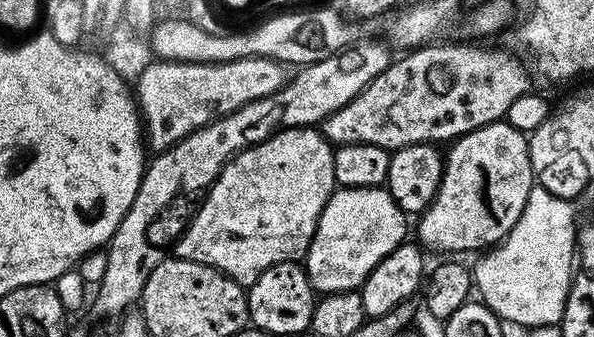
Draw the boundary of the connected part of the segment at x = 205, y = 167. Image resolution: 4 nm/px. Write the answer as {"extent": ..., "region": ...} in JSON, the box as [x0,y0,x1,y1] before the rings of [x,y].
{"extent":[95,41,390,316],"region":[[[353,41],[347,48],[331,54],[326,60],[318,60],[309,66],[301,66],[295,71],[296,74],[287,79],[280,89],[274,91],[270,96],[262,100],[254,100],[242,108],[238,108],[232,114],[227,114],[221,118],[216,118],[208,125],[200,127],[199,130],[190,132],[182,140],[178,140],[170,148],[159,151],[155,155],[156,159],[149,161],[144,168],[144,175],[140,181],[138,192],[134,196],[134,204],[126,212],[122,224],[114,232],[112,241],[106,247],[106,270],[100,282],[95,287],[96,290],[96,310],[101,316],[120,316],[129,308],[135,307],[140,300],[140,293],[144,290],[146,280],[154,268],[162,261],[162,253],[154,243],[148,239],[148,229],[152,226],[152,221],[179,196],[183,190],[207,191],[214,179],[220,175],[220,170],[224,167],[234,154],[241,150],[248,150],[251,146],[256,146],[259,142],[271,138],[278,130],[283,130],[290,126],[310,126],[319,127],[321,122],[326,121],[338,108],[350,104],[362,88],[370,84],[382,72],[386,72],[390,61],[389,47],[383,41],[380,42],[359,42]]]}

